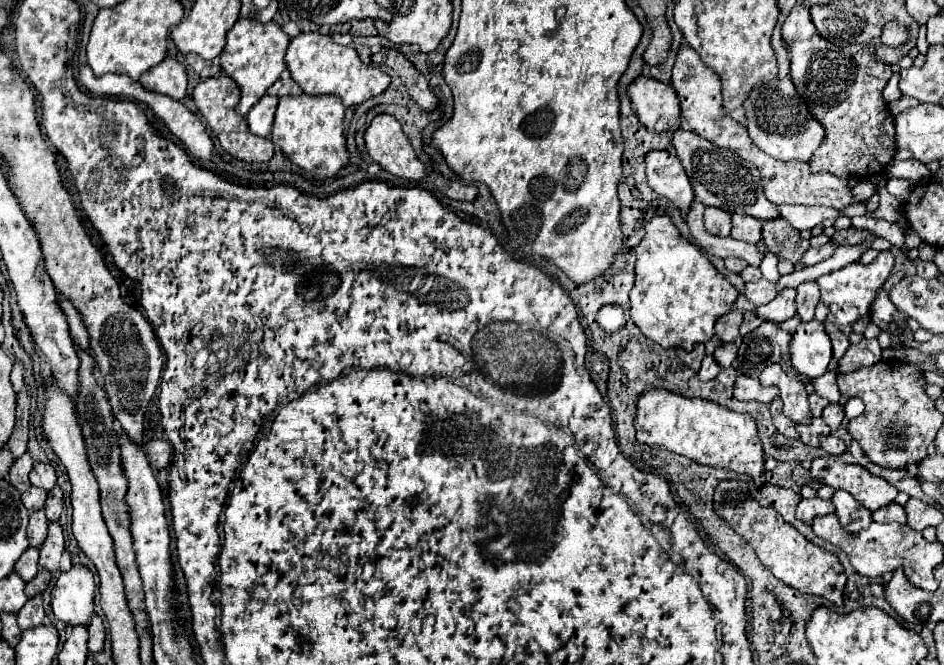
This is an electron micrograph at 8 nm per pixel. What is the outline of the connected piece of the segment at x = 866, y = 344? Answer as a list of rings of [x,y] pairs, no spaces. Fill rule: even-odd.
[[[862,339],[858,345],[848,347],[844,357],[838,361],[838,369],[840,369],[840,373],[852,373],[856,369],[870,367],[870,365],[878,363],[880,359],[882,359],[882,349],[880,349],[878,341]]]

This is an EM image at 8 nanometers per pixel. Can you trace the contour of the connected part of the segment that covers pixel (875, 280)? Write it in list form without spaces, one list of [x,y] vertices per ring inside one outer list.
[[[882,251],[870,265],[852,263],[852,265],[842,267],[840,271],[822,275],[816,283],[820,285],[822,301],[830,307],[832,315],[836,317],[836,323],[840,323],[840,325],[852,325],[852,323],[864,319],[866,315],[870,315],[872,303],[876,301],[880,287],[890,277],[892,267],[894,267],[894,255],[890,251]]]

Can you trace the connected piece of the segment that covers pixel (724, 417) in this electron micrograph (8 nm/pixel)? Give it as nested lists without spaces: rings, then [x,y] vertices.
[[[652,389],[638,399],[634,425],[640,443],[684,455],[698,465],[726,467],[734,473],[744,473],[754,481],[764,473],[764,451],[754,419],[744,413],[734,413],[718,403],[688,399],[666,389]]]

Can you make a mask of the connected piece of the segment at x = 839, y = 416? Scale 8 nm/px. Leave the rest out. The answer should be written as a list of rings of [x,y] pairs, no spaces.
[[[830,403],[824,413],[822,413],[822,419],[830,425],[830,429],[838,429],[842,419],[844,419],[844,405],[842,403]]]

